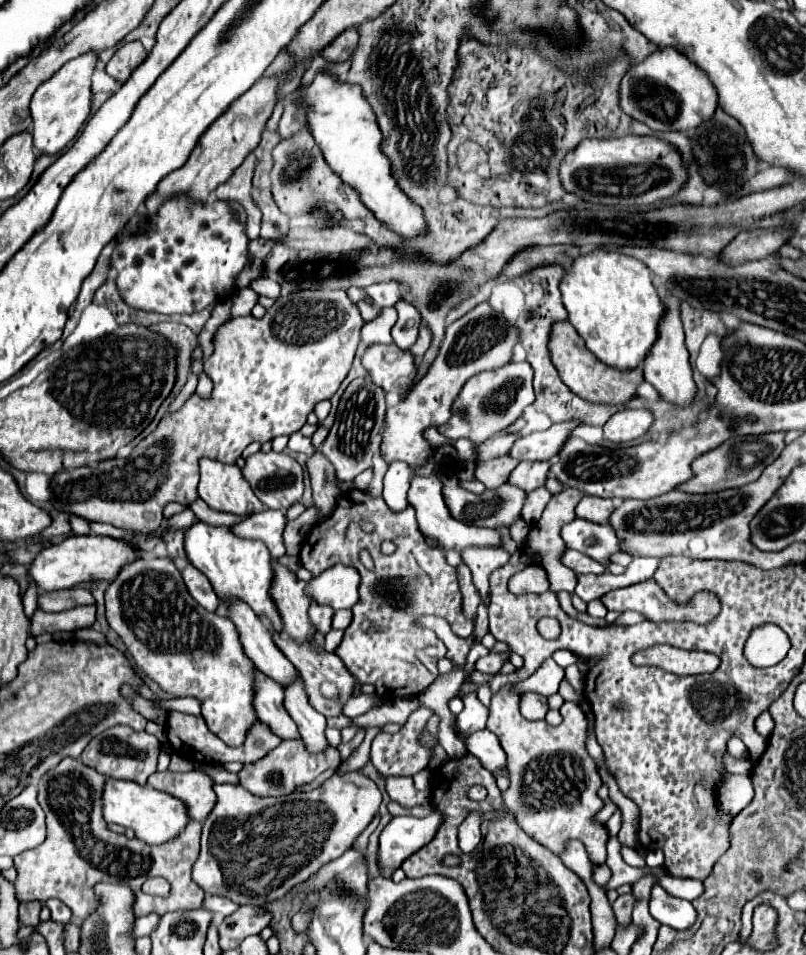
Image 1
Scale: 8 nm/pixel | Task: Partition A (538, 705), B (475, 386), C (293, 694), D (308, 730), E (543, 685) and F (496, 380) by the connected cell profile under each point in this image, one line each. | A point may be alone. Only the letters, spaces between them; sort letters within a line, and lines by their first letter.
A
B F
C D
E

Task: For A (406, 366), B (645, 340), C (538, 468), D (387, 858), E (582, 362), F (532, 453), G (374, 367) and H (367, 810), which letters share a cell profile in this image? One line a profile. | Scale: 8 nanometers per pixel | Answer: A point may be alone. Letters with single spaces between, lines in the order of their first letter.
A G
B
C
D
E
F
H

